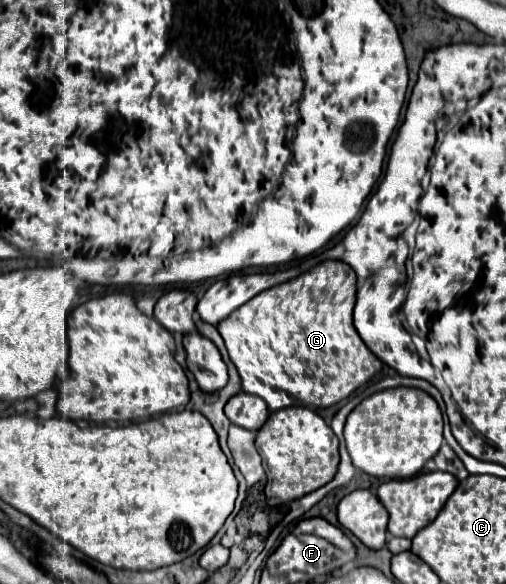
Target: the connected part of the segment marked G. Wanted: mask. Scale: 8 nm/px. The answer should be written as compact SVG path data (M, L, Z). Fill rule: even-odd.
M326 260L294 280L256 294L244 306L234 310L234 314L218 324L218 332L224 338L230 360L238 368L242 390L260 396L268 404L270 412L288 406L326 408L348 398L382 368L382 362L366 348L352 324L354 302L356 272L346 262Z

